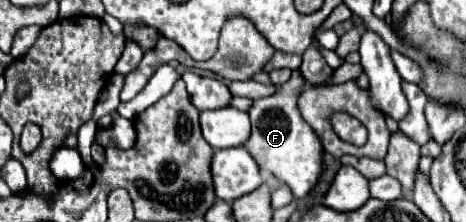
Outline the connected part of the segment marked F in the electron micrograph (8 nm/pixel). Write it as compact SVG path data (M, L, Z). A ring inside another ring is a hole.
M293 70L291 78L277 86L277 92L253 102L249 110L251 118L251 138L245 144L249 154L255 158L259 168L275 174L283 184L287 184L295 198L307 198L317 186L325 168L325 150L317 132L303 120L297 100L305 78L301 70Z

